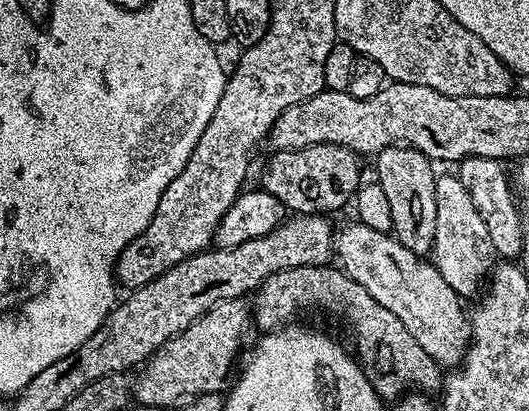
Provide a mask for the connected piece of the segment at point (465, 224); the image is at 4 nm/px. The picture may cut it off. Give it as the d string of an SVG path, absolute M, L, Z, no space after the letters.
M437 174L436 177L436 224L434 225L434 245L430 252L430 261L442 273L446 285L454 289L461 297L468 297L489 278L493 270L494 252L490 233L486 229L486 221L482 221L482 213L474 209L474 201L460 180L459 174Z

